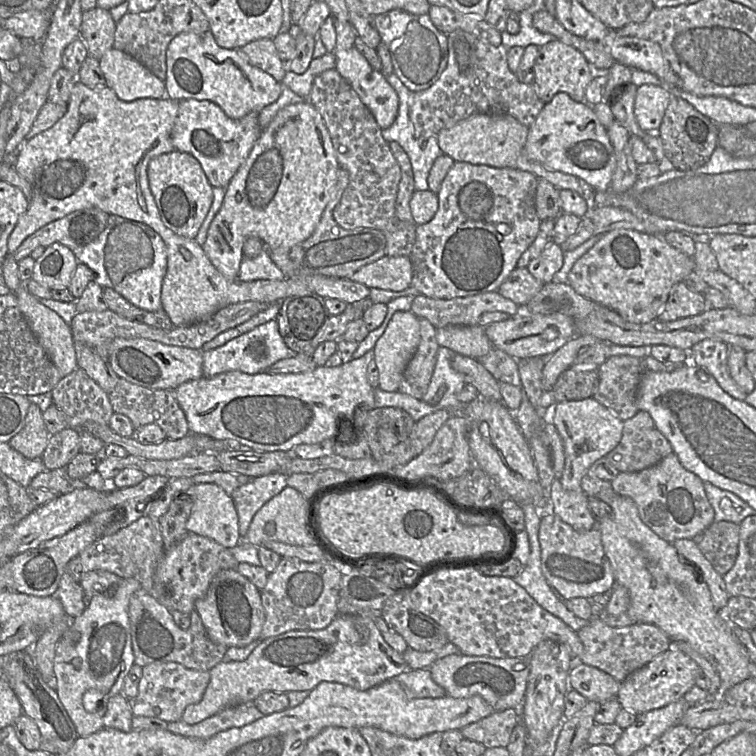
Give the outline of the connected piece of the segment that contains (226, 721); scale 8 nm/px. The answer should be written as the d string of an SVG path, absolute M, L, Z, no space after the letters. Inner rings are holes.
M253 704L231 706L197 724L189 725L182 720L169 722L167 730L185 737L207 739L230 728L249 725L264 715Z

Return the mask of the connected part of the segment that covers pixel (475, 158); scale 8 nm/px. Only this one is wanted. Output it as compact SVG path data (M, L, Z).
M476 114L461 120L438 133L438 145L442 152L454 161L483 164L495 168L513 168L534 174L545 179L559 190L578 191L581 180L575 176L553 170L529 160L524 153L528 129L514 117L501 114Z

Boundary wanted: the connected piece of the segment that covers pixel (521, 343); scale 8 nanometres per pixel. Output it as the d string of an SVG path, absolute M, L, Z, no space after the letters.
M521 310L506 321L484 327L494 348L504 351L516 360L531 357L549 357L576 336L574 321L563 314L533 314Z

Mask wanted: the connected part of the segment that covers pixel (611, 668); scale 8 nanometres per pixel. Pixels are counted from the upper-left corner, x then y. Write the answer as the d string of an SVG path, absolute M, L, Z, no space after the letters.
M592 615L586 625L576 633L583 643L584 651L579 657L573 657L575 663L598 668L619 682L623 682L630 674L671 648L671 640L667 634L652 624L634 624L615 628Z

